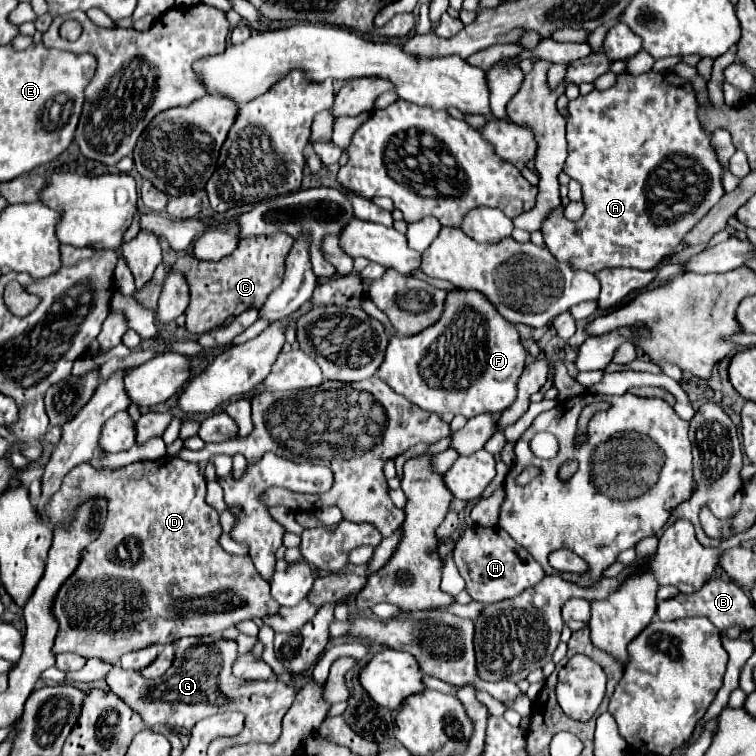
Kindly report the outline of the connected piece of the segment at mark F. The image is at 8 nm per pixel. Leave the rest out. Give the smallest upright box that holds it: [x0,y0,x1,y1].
[377,290,527,418]

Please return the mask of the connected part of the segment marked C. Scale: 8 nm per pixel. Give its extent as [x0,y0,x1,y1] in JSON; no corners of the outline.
[172,232,293,334]

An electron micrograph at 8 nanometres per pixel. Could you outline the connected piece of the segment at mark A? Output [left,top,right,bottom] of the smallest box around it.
[541,72,725,272]

